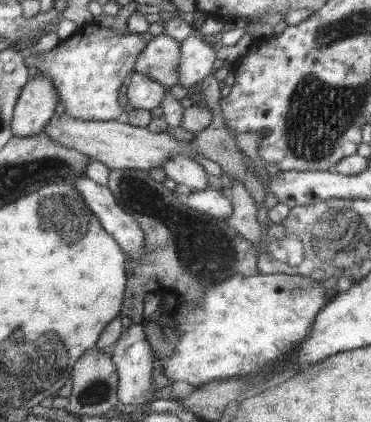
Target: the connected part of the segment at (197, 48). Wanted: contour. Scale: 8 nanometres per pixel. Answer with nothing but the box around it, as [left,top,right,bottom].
[177,31,217,87]

